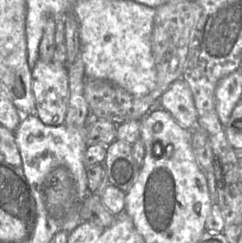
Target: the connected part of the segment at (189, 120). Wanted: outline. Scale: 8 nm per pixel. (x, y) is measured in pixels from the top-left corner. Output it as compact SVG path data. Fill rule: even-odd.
M179 78L161 95L160 107L172 115L176 122L186 130L197 127L197 110L187 82Z

